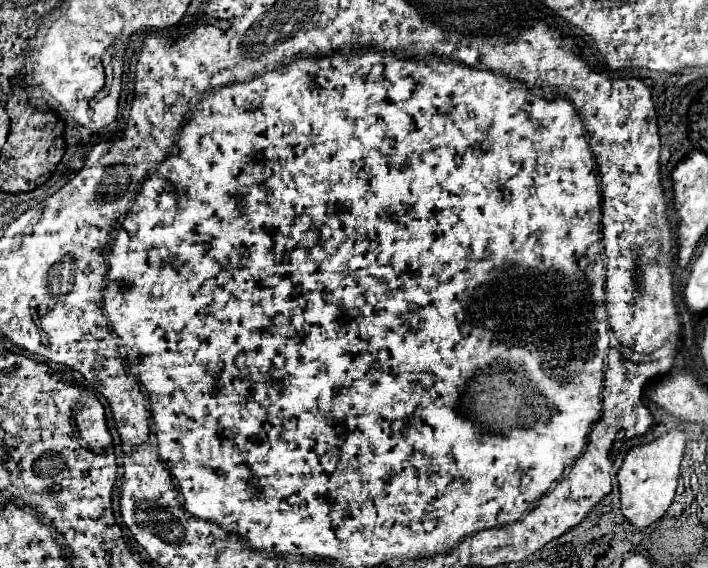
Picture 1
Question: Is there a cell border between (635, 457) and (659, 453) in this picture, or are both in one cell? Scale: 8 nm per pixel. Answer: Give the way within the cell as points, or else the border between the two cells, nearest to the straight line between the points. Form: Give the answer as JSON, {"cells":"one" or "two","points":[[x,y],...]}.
{"cells":"one","points":[[647,450]]}

